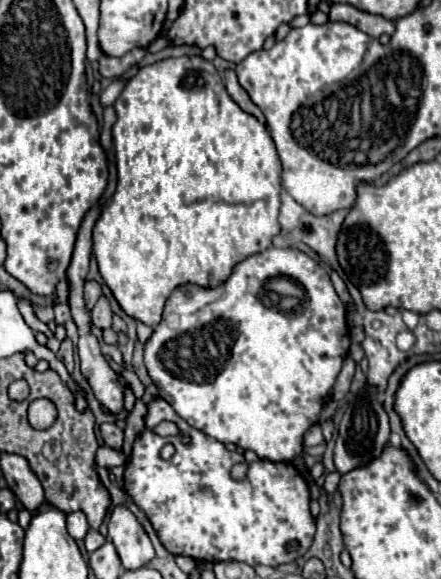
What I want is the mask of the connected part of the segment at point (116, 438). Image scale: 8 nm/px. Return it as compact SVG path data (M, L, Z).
M105 422L105 424L99 424L99 432L101 432L101 438L107 446L113 446L113 448L121 448L123 444L123 430L113 424L113 422Z

